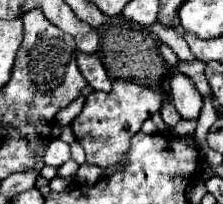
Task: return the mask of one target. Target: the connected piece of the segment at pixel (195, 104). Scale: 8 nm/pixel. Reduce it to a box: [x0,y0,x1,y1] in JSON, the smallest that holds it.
[170,73,202,119]

